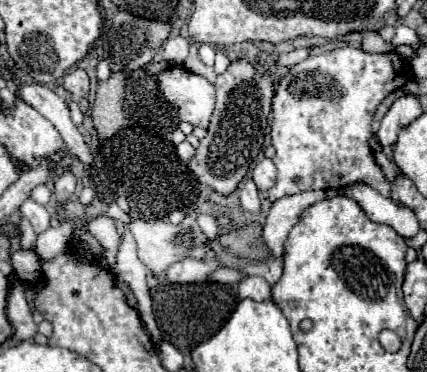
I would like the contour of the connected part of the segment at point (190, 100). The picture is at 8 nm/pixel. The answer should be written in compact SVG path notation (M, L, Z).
M170 66L156 76L162 100L178 114L180 122L190 122L194 128L206 128L214 110L214 84L204 76L190 72L184 66Z

